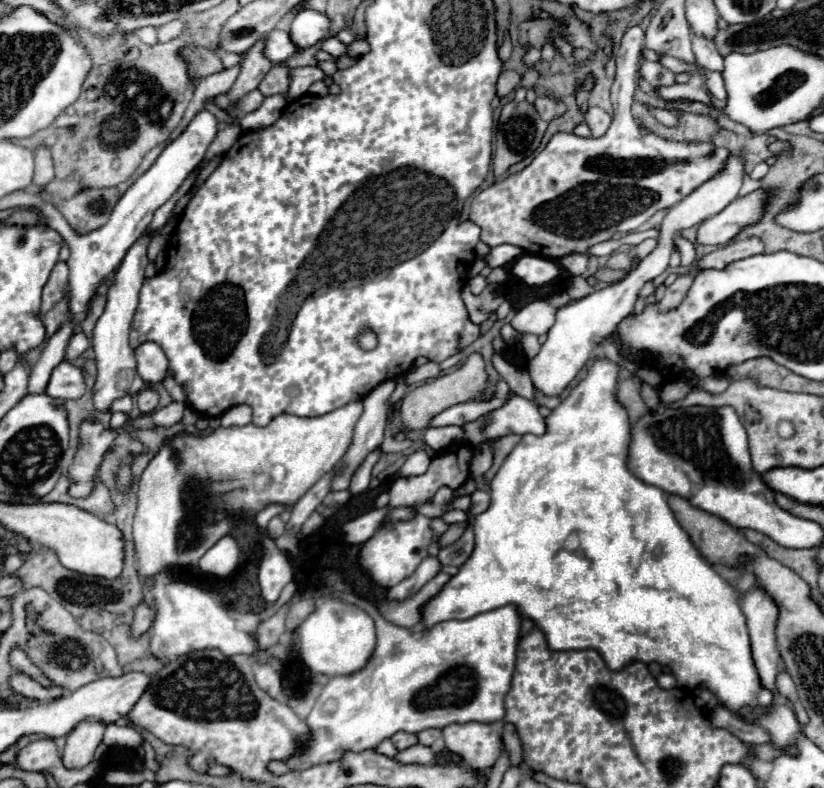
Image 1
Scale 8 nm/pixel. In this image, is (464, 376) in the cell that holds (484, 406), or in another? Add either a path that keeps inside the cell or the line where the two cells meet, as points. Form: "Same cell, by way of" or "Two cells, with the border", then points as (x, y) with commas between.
Two cells, with the border (429, 427), (430, 420), (436, 414), (446, 410), (446, 408), (451, 408), (456, 404), (469, 402), (484, 396)

